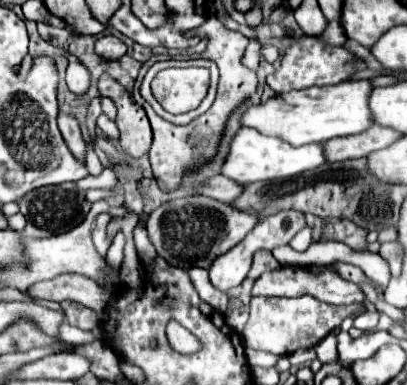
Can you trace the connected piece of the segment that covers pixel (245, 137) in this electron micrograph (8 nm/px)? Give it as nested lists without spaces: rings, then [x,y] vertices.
[[[242,127],[230,141],[230,151],[222,165],[222,175],[236,181],[238,185],[250,185],[256,181],[272,181],[272,179],[286,179],[292,175],[298,175],[308,169],[316,169],[324,165],[324,155],[320,145],[304,145],[304,147],[292,147],[276,137],[260,135],[256,129]]]

